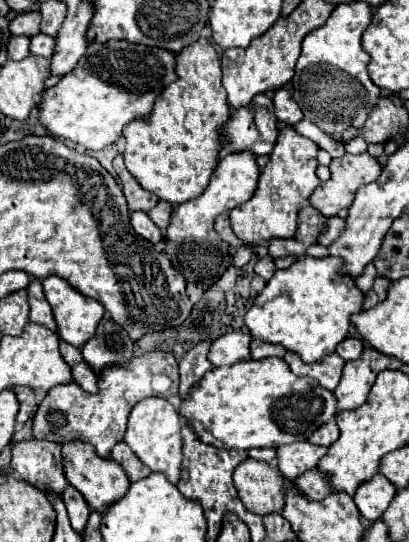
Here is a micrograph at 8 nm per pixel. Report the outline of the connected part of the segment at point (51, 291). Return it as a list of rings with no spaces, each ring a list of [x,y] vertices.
[[[46,277],[42,281],[44,295],[54,311],[60,339],[66,339],[74,347],[84,347],[96,333],[98,323],[104,317],[102,303],[74,291],[62,277]]]

